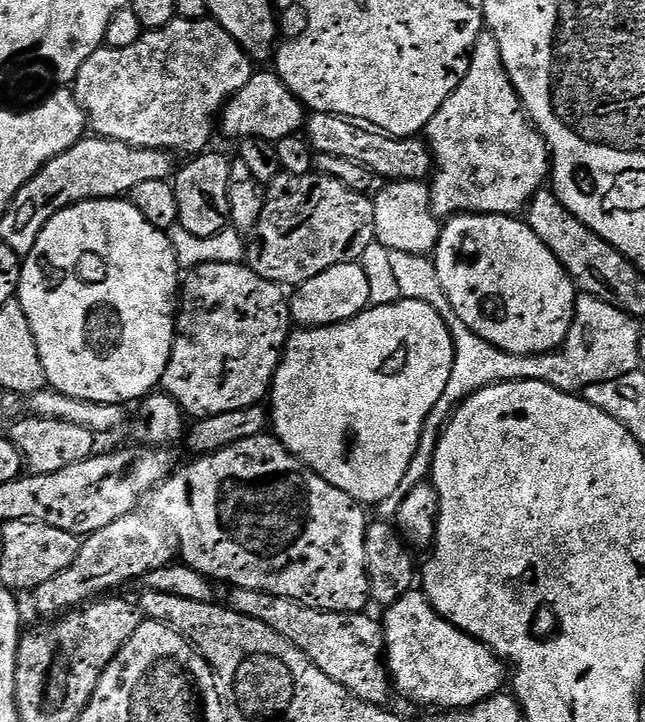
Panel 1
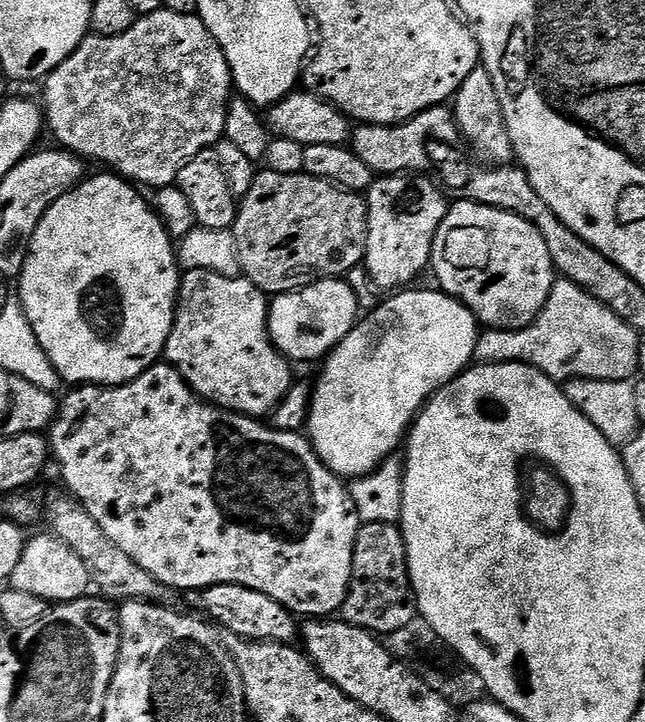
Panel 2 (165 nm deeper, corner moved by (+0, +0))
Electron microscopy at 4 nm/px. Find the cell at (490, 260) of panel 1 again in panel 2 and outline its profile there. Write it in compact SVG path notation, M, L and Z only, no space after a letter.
M469 200L453 203L446 218L438 226L432 243L430 272L436 275L439 291L461 300L485 329L497 328L513 332L530 326L546 306L550 290L556 285L558 273L552 266L550 250L542 242L542 234L514 212L503 212L485 204L472 204Z

